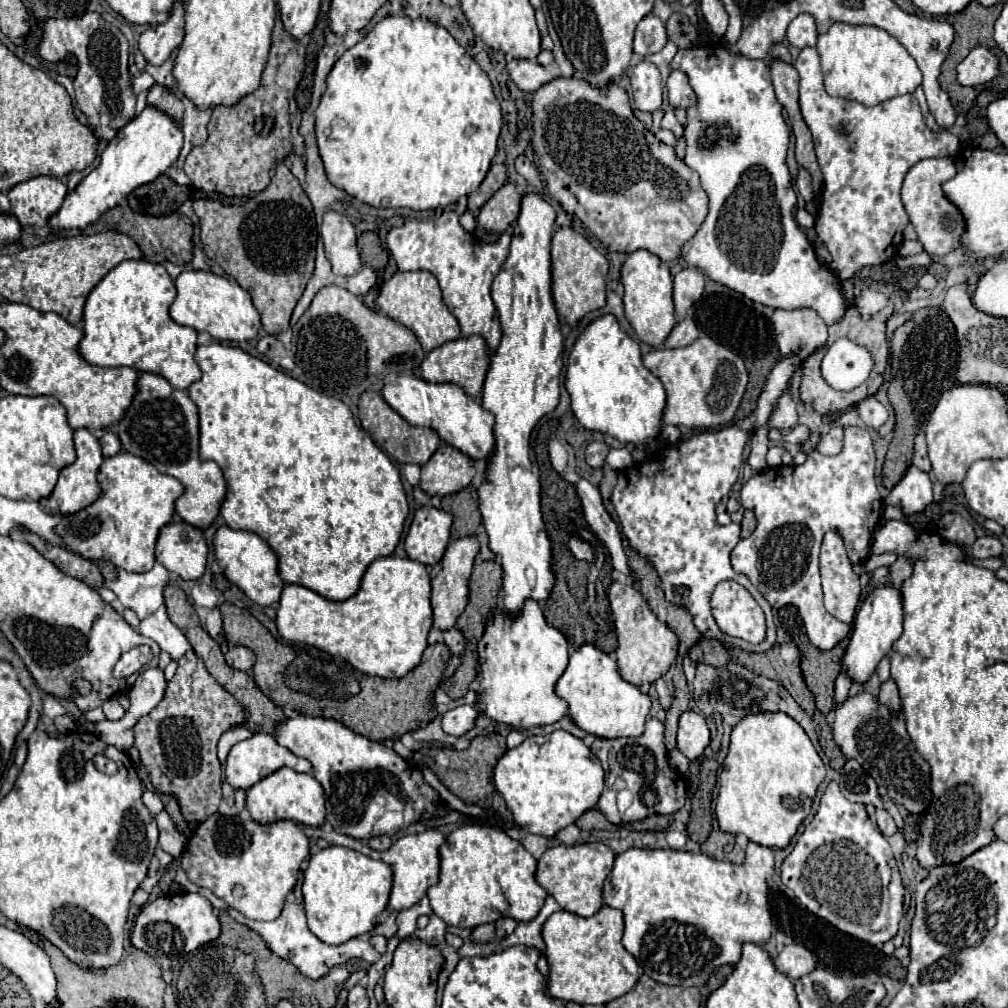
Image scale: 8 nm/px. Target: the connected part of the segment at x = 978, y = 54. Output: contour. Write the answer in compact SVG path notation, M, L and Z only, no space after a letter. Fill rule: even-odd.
M972 49L958 65L958 81L962 85L984 85L1000 75L998 61L988 49Z

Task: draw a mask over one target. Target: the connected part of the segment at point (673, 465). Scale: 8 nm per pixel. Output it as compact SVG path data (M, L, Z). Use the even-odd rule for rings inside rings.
M734 425L712 433L698 433L692 439L680 441L664 453L658 465L656 461L650 461L644 465L634 465L628 471L620 471L612 493L612 503L630 545L638 549L640 555L648 557L648 561L656 567L666 599L674 605L686 607L692 613L702 637L718 639L748 653L766 653L776 645L772 607L750 583L750 579L736 573L730 565L730 553L740 541L740 525L718 525L714 511L716 501L720 501L738 479L746 441L748 433ZM726 579L738 581L760 605L766 605L768 633L764 643L750 645L742 639L728 637L718 629L712 617L710 597L716 585Z

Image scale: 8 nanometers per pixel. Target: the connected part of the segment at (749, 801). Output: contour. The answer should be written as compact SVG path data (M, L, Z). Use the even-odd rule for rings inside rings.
M784 713L744 717L730 735L730 751L722 765L716 819L720 831L746 835L750 841L786 849L812 809L814 795L826 777L824 763L804 729Z

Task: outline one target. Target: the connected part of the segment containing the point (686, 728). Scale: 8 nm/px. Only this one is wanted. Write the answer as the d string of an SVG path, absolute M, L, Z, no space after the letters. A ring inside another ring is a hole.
M686 711L678 725L678 749L690 759L698 759L710 745L710 729L706 719L696 711Z

